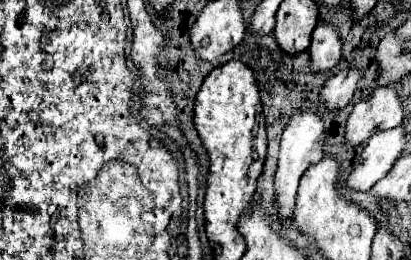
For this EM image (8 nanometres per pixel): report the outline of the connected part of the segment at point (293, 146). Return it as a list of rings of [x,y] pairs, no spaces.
[[[306,99],[304,107],[296,111],[290,117],[290,123],[286,125],[282,133],[282,143],[280,143],[280,159],[278,159],[278,171],[276,171],[276,201],[280,209],[280,217],[292,215],[294,201],[296,201],[296,191],[298,191],[298,181],[304,175],[304,171],[318,163],[324,157],[324,121],[318,115],[318,111],[312,107],[312,103]]]

